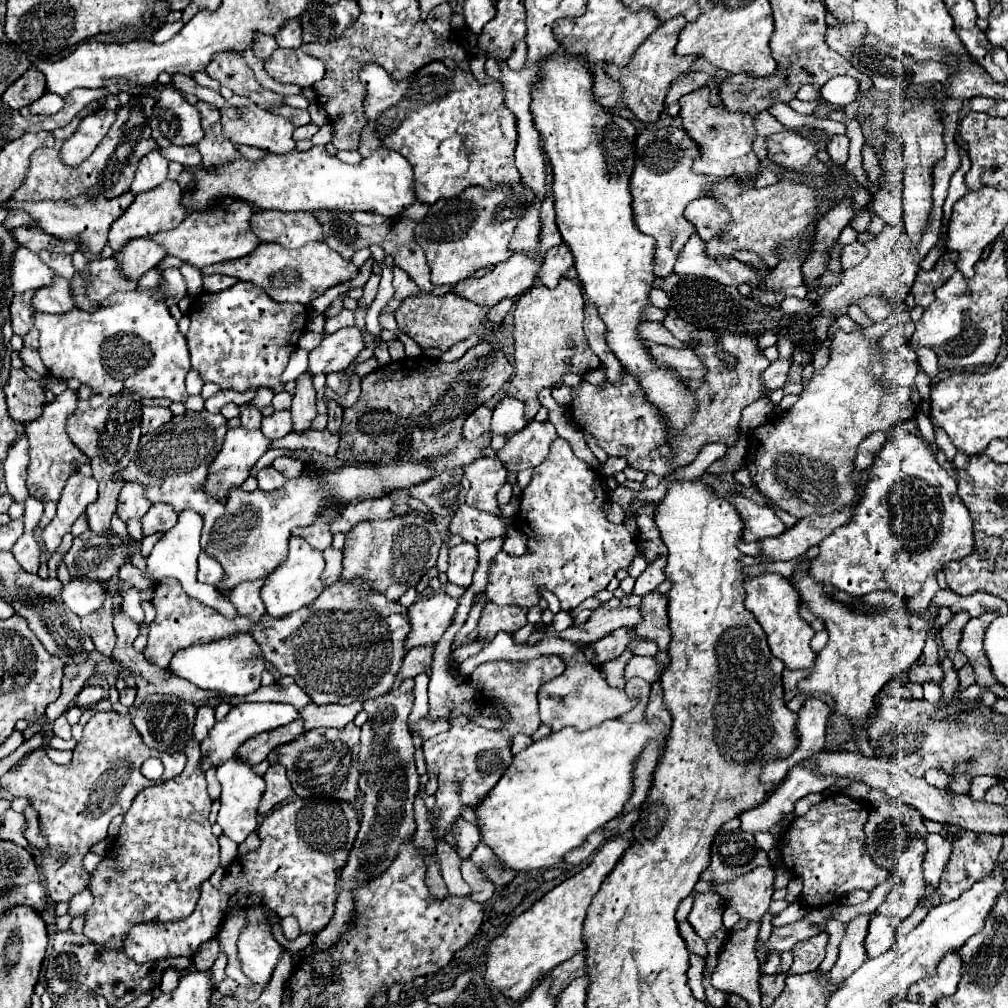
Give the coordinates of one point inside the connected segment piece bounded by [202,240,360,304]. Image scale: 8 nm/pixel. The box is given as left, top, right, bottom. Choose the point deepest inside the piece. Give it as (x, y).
(300, 275)

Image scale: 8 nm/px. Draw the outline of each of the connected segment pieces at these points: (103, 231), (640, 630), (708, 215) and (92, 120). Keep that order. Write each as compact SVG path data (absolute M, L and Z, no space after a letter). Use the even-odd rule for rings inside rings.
M126 192L118 198L104 200L84 200L84 196L76 196L72 200L56 200L56 202L36 202L36 204L24 204L24 210L34 218L34 228L40 228L42 232L50 232L52 236L60 240L76 240L78 244L86 246L92 254L100 254L104 248L104 242L108 238L108 228L112 222L118 220L120 214L126 212L126 208L132 204L134 194Z
M648 594L642 598L640 604L642 622L636 626L636 634L640 638L648 638L660 646L660 654L656 658L662 658L666 662L666 646L670 642L670 628L668 628L668 614L666 614L666 600L664 594Z
M712 196L692 200L686 206L684 216L694 224L696 234L702 238L702 242L708 242L716 236L724 236L722 228L730 222L730 212L726 210L726 206Z
M100 108L92 114L88 114L78 130L72 134L72 138L68 138L60 150L62 160L68 164L80 164L82 160L86 160L94 148L104 140L104 136L108 134L110 126L116 120L116 110L106 110Z

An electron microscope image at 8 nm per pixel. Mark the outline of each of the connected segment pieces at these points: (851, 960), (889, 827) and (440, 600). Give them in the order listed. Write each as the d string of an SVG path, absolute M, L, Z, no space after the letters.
M862 914L856 920L852 920L846 936L840 942L840 954L836 960L836 968L832 968L840 972L840 976L832 980L832 986L838 986L840 982L844 982L856 970L856 966L860 966L868 958L864 950L866 930L868 930L868 916Z
M888 798L882 802L874 802L870 806L870 816L864 826L864 834L866 834L868 852L872 854L876 864L882 864L882 868L886 868L890 874L894 872L898 874L898 882L894 890L886 896L886 902L878 906L876 914L892 916L892 924L900 928L904 918L908 918L918 906L918 898L924 894L922 862L924 862L924 854L928 852L926 846L928 830L924 826L924 818L916 808L910 808L908 804L896 798Z
M446 592L430 594L408 608L412 618L412 632L408 634L408 648L420 644L432 644L442 638L448 626L454 620L454 612L458 608L458 600L448 596Z

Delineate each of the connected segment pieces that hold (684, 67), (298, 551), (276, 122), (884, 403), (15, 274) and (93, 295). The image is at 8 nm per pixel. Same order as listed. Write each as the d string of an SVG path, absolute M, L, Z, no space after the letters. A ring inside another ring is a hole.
M680 14L666 20L664 24L660 24L660 28L654 30L646 38L646 42L634 52L628 66L620 68L612 62L604 64L604 70L608 72L608 76L612 76L612 78L620 80L620 84L624 84L624 104L628 104L628 108L642 122L656 122L658 120L658 116L664 108L664 98L666 98L670 84L676 82L684 72L688 72L688 68L696 60L696 56L678 56L674 50L678 44L678 32L680 32L680 28L684 28L684 24L686 24L686 18Z
M300 536L290 538L290 548L286 560L266 578L264 588L262 588L262 600L266 604L266 612L270 616L286 616L288 612L300 610L302 606L310 606L324 590L322 582L322 572L324 572L324 556L322 550L312 548L306 540Z
M232 96L230 100L224 102L224 106L220 108L220 116L222 116L222 126L226 136L236 142L236 144L246 144L246 146L256 146L260 150L266 152L274 152L274 154L286 154L290 150L294 150L294 140L292 140L292 132L294 126L290 124L290 120L276 116L268 110L258 108L252 100L244 100L244 96Z
M858 324L854 332L838 330L830 342L830 362L824 370L814 372L812 380L804 386L798 402L784 416L774 416L766 424L750 432L746 466L754 484L760 488L762 494L772 498L782 510L796 518L812 514L830 514L834 510L844 508L844 504L852 504L856 492L850 474L854 470L854 456L860 440L872 432L886 430L898 420L908 420L916 414L912 402L912 388L914 378L920 370L918 360L906 362L896 358L896 354L882 348L876 338L868 338L864 330L866 326L862 324ZM872 352L878 352L882 356L882 364L886 368L880 382L874 382L874 376L870 374L874 360Z
M20 248L14 256L12 264L12 288L16 294L24 290L38 290L44 286L52 286L56 272L48 268L38 254L28 248Z
M106 258L106 260L94 260L92 262L92 280L88 284L80 284L80 280L70 280L72 294L76 300L76 306L88 312L94 312L100 308L100 304L118 290L136 290L138 282L128 280L116 262L116 258Z

